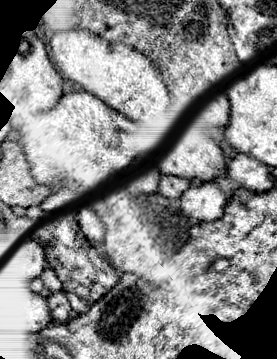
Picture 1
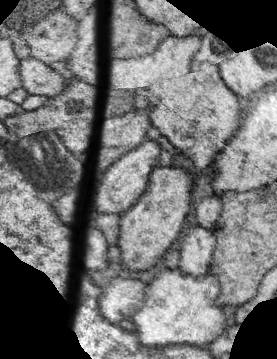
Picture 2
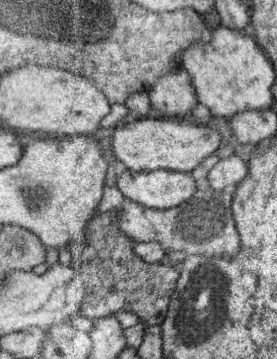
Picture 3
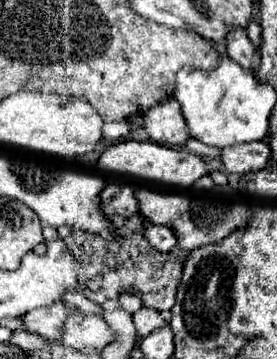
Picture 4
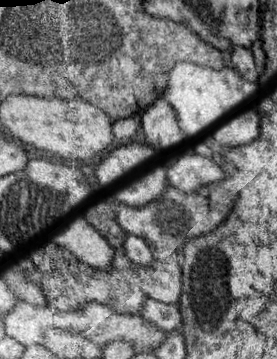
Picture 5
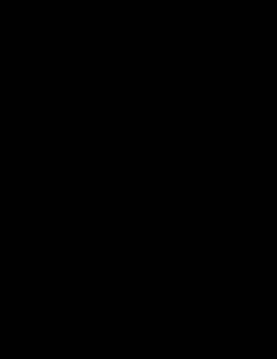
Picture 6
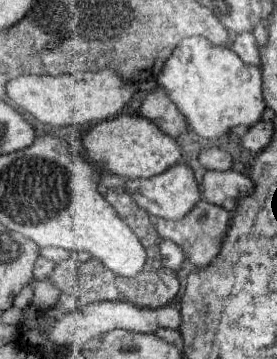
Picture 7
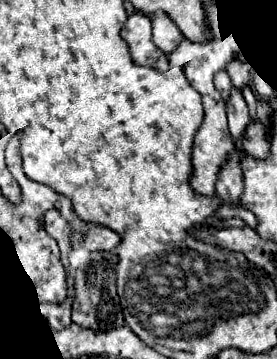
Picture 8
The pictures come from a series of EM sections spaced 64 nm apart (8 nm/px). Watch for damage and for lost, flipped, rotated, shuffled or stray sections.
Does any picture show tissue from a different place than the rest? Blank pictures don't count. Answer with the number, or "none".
8

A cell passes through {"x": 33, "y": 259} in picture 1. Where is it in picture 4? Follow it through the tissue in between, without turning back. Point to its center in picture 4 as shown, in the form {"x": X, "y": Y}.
{"x": 124, "y": 330}

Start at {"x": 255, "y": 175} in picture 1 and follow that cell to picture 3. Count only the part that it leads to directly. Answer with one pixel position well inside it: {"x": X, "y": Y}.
{"x": 251, "y": 126}

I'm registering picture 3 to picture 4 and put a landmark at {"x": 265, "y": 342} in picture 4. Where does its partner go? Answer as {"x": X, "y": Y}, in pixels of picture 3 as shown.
{"x": 262, "y": 348}

